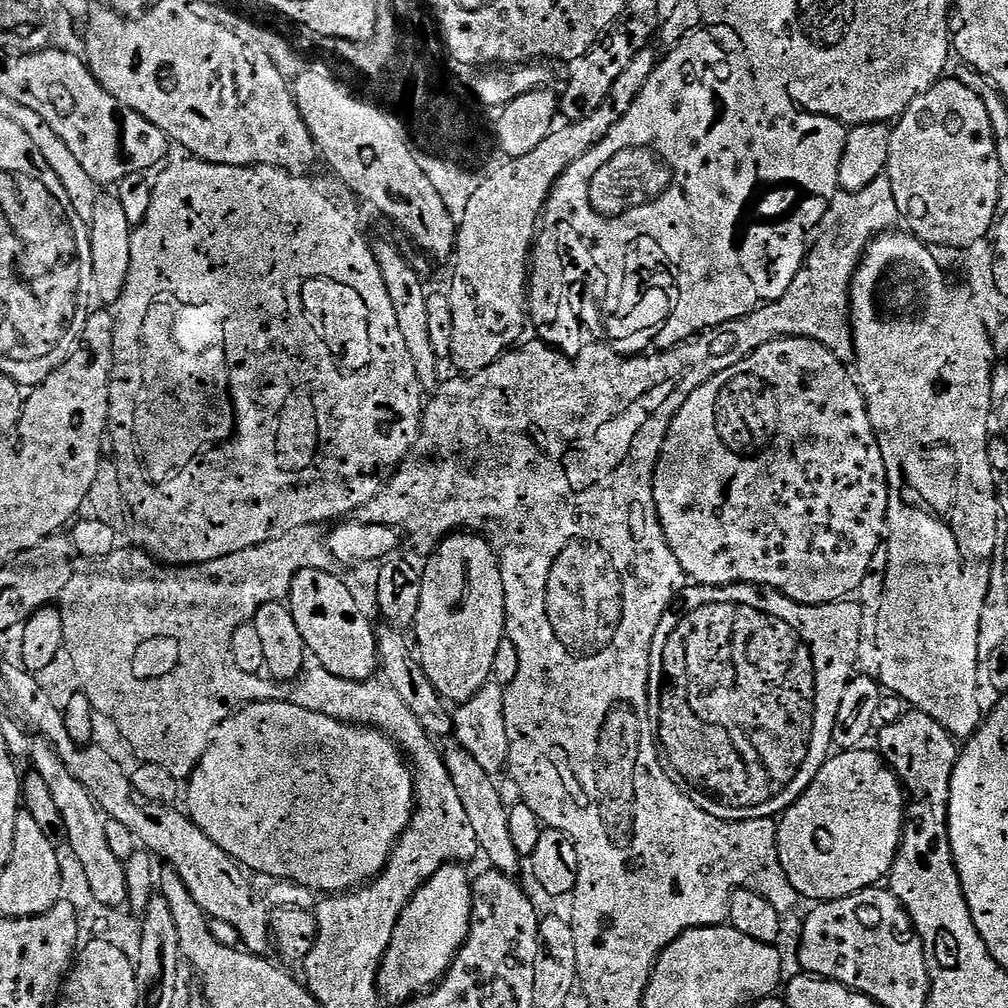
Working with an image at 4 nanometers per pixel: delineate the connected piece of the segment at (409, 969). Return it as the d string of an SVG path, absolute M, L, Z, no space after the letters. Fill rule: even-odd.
M447 864L425 882L404 907L380 963L376 986L379 997L403 1005L443 979L471 931L472 888L461 865Z

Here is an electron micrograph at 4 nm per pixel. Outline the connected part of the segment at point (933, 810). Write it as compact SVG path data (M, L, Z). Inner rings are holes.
M908 710L905 716L898 717L893 724L888 724L881 730L878 751L884 763L895 772L906 793L904 830L900 838L900 849L892 863L892 871L886 877L887 887L893 896L898 897L903 908L907 904L968 904L952 857L952 843L948 840L948 795L958 755L957 741L925 712Z

